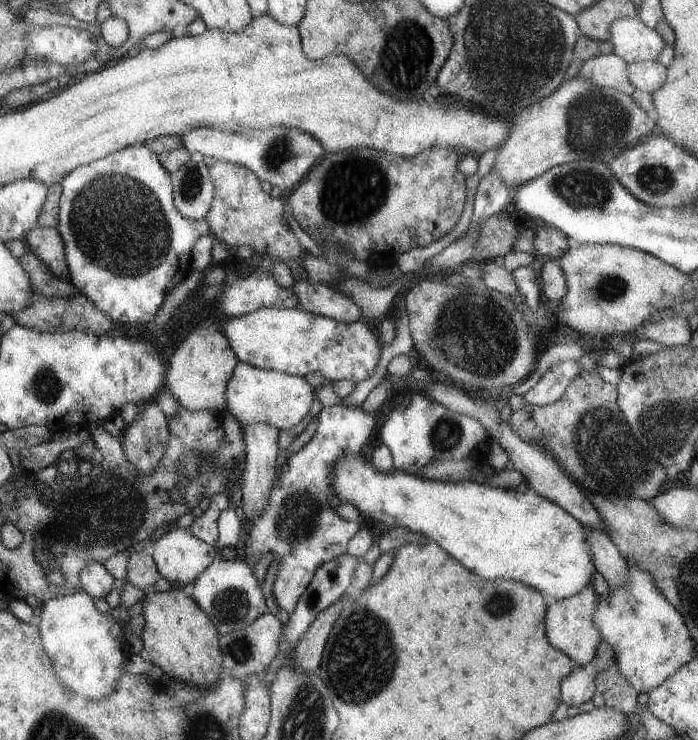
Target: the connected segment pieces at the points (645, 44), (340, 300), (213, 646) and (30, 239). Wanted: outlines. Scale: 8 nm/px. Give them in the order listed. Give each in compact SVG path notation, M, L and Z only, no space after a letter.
M621 17L609 25L612 52L626 63L655 61L665 44L655 29L641 24L637 17Z
M295 281L291 289L295 294L296 306L305 312L331 318L343 324L351 324L361 319L359 308L335 288L309 281Z
M159 584L147 588L141 599L141 616L143 616L143 630L141 630L142 652L148 656L148 661L159 666L162 673L169 674L179 682L187 682L193 688L207 688L215 686L215 682L222 677L222 651L219 650L218 634L211 620L190 597L188 590L175 586Z
M35 226L24 234L23 241L27 250L35 254L35 258L39 258L39 262L43 262L43 266L53 276L67 278L68 266L63 258L63 240L59 238L59 230L55 226Z

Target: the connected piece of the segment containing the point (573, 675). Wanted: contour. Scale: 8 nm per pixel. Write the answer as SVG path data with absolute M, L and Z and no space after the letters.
M576 666L561 681L560 701L567 706L579 706L593 696L595 672L587 666Z

